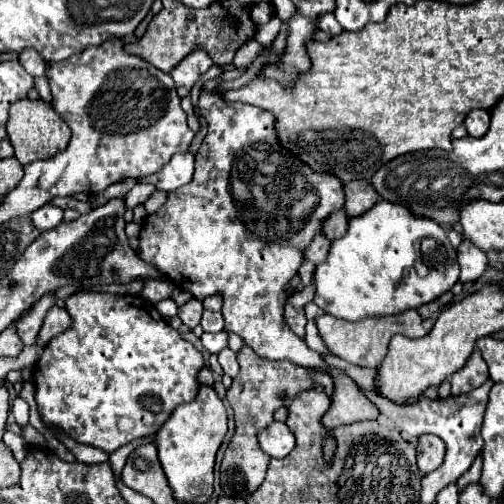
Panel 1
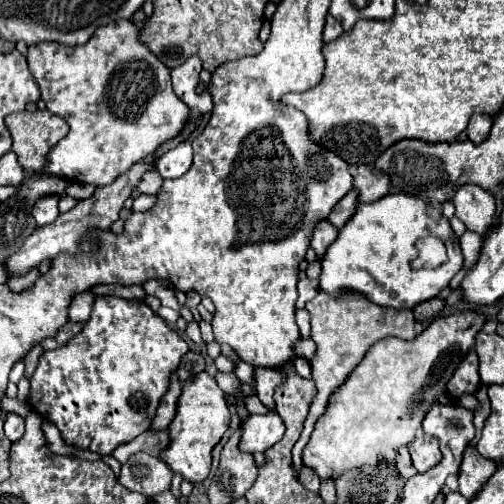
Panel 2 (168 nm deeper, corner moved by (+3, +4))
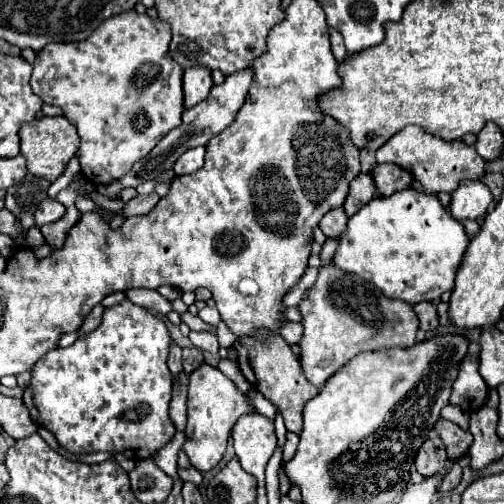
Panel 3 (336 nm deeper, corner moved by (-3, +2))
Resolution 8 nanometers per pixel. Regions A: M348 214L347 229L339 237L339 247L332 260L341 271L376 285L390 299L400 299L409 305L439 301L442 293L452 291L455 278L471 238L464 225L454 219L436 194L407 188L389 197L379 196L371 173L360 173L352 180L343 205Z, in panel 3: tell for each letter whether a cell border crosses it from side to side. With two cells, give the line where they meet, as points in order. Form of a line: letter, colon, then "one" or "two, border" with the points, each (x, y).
A: two, border (377, 195), (362, 206), (348, 217)

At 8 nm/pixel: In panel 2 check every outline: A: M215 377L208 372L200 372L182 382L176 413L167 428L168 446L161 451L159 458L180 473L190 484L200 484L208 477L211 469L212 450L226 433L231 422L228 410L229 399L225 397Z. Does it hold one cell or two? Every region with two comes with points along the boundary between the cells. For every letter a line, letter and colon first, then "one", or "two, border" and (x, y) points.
A: one

